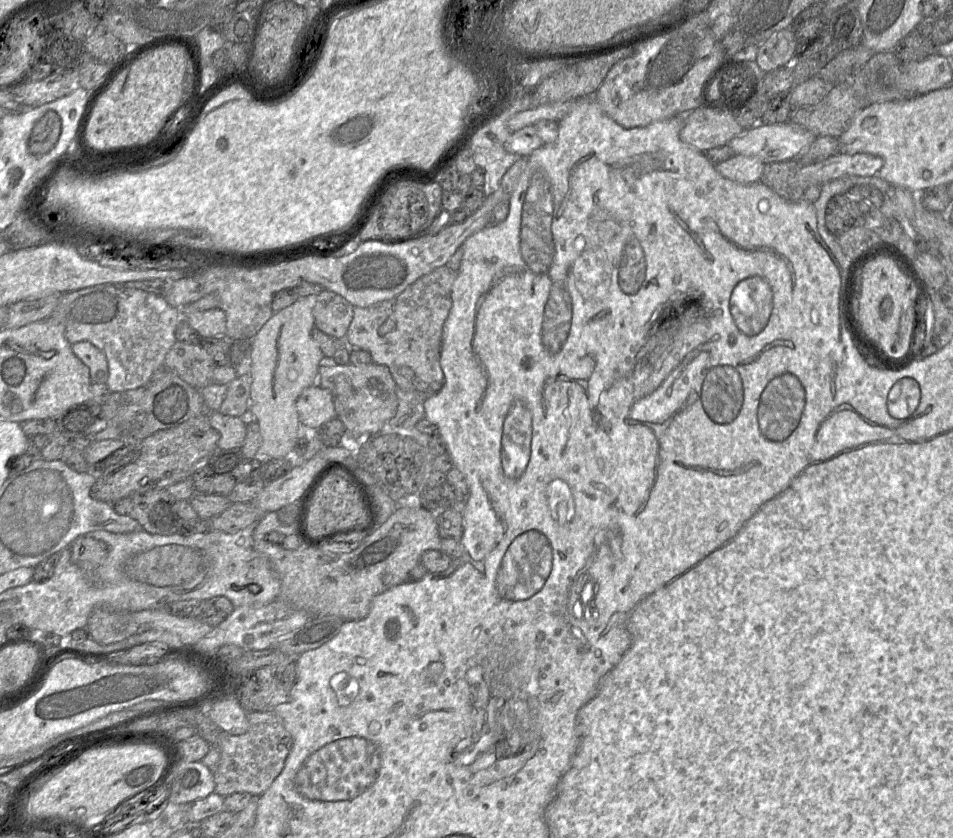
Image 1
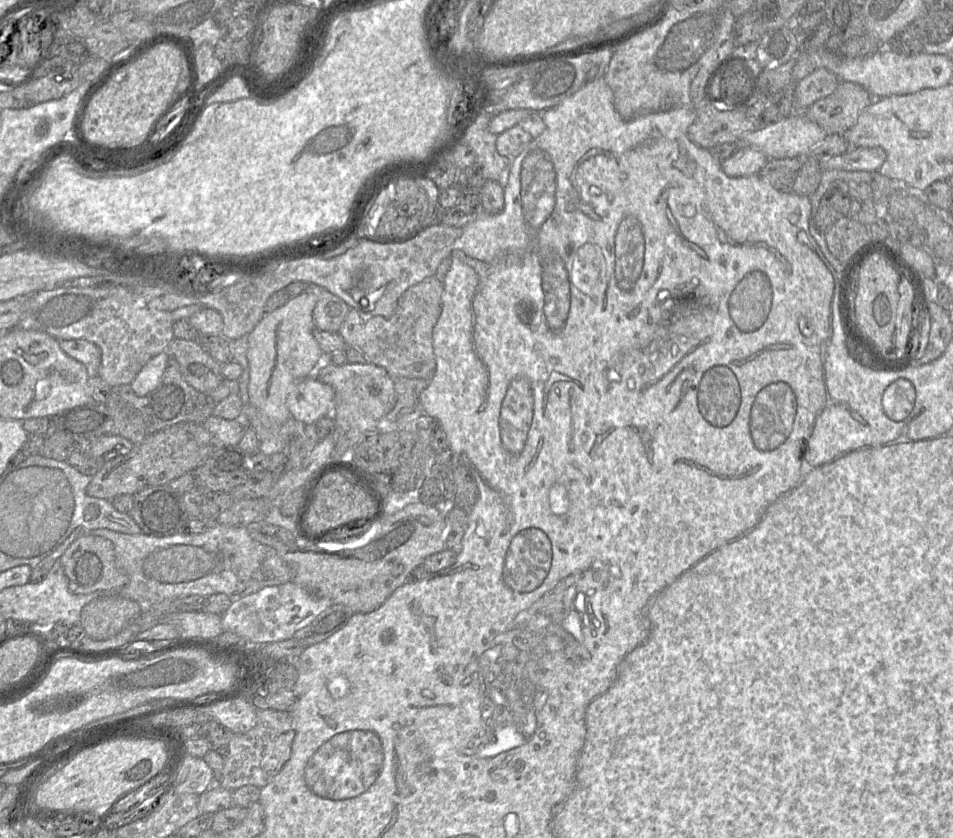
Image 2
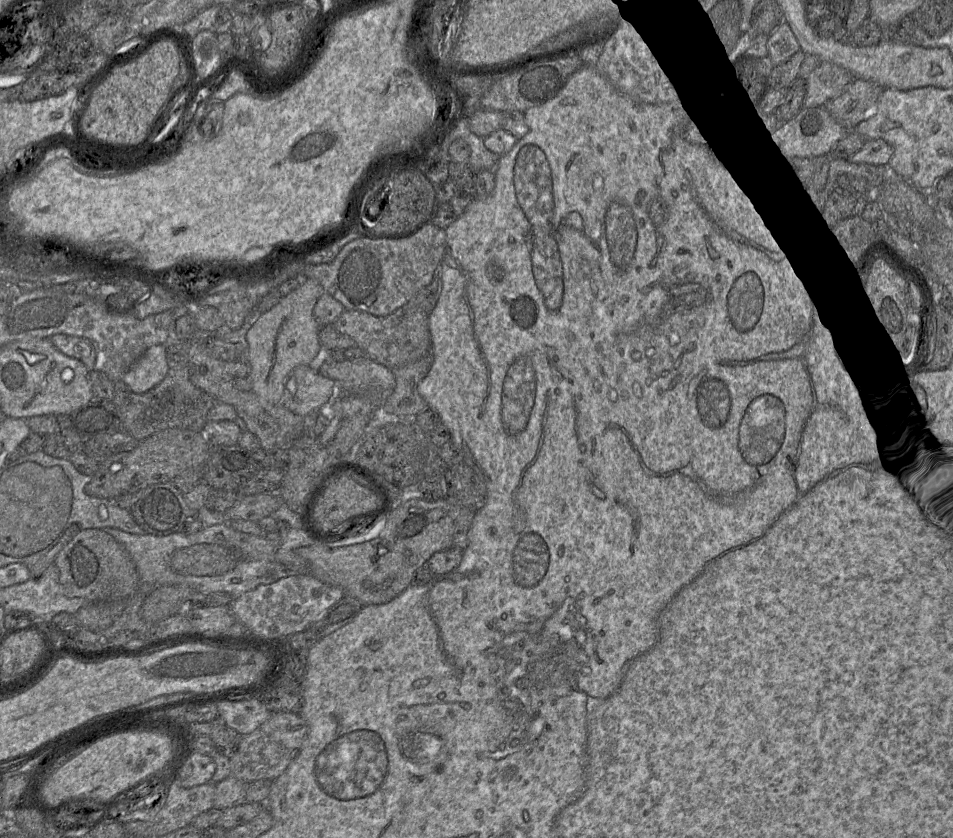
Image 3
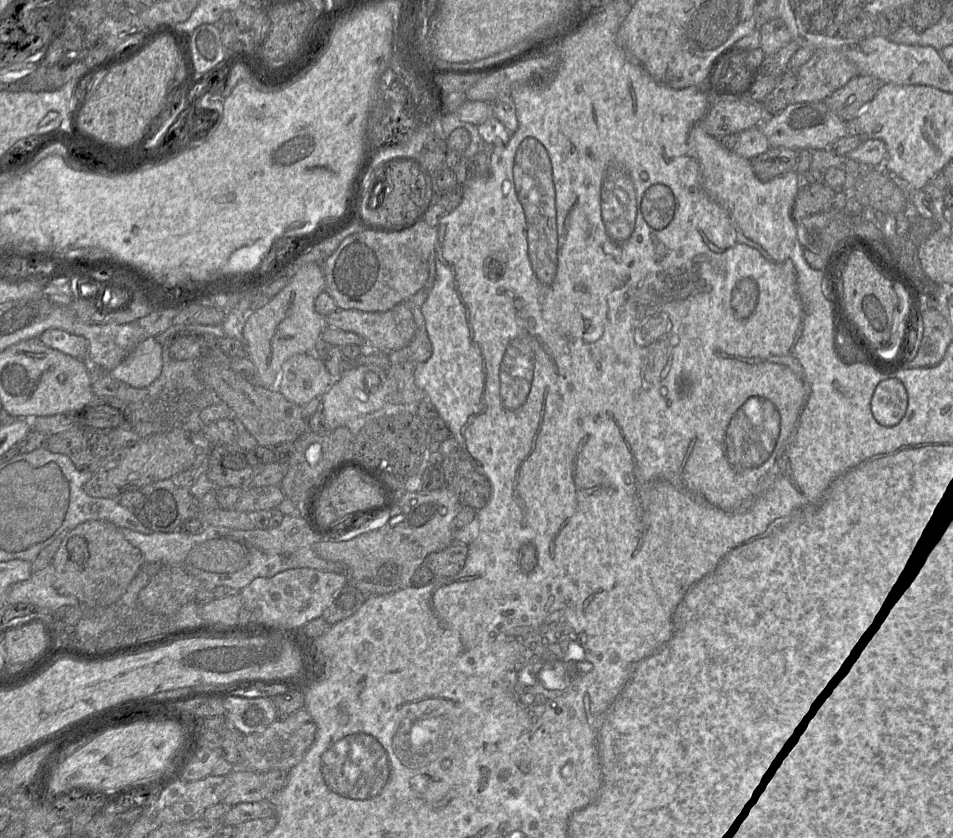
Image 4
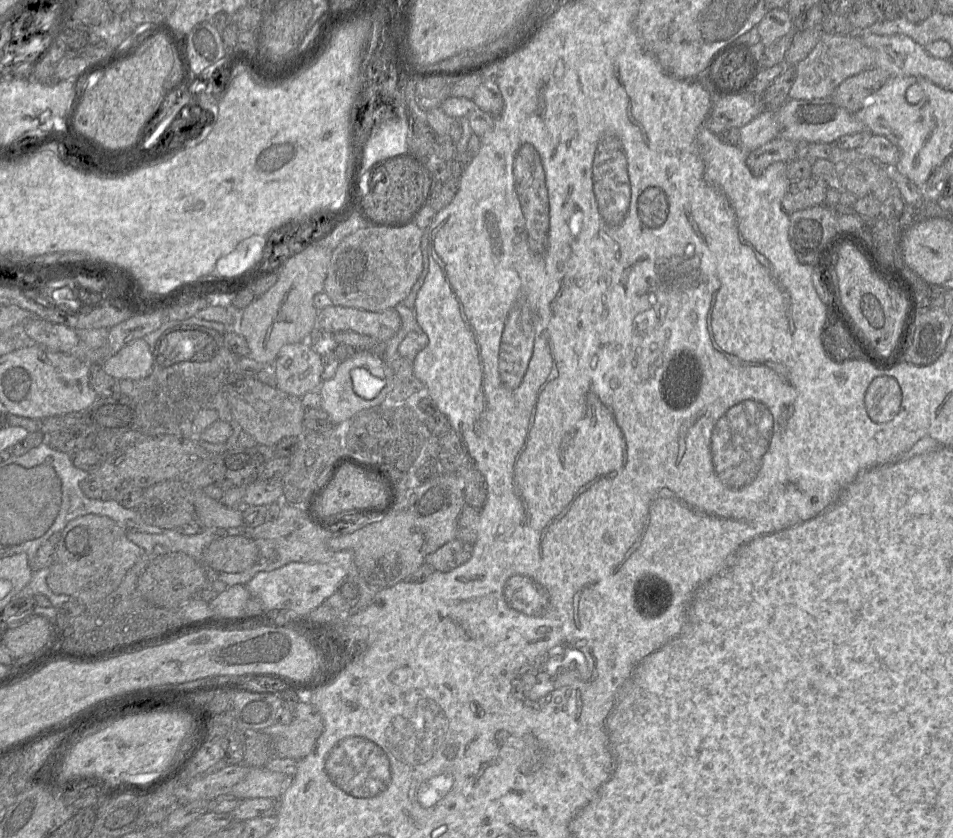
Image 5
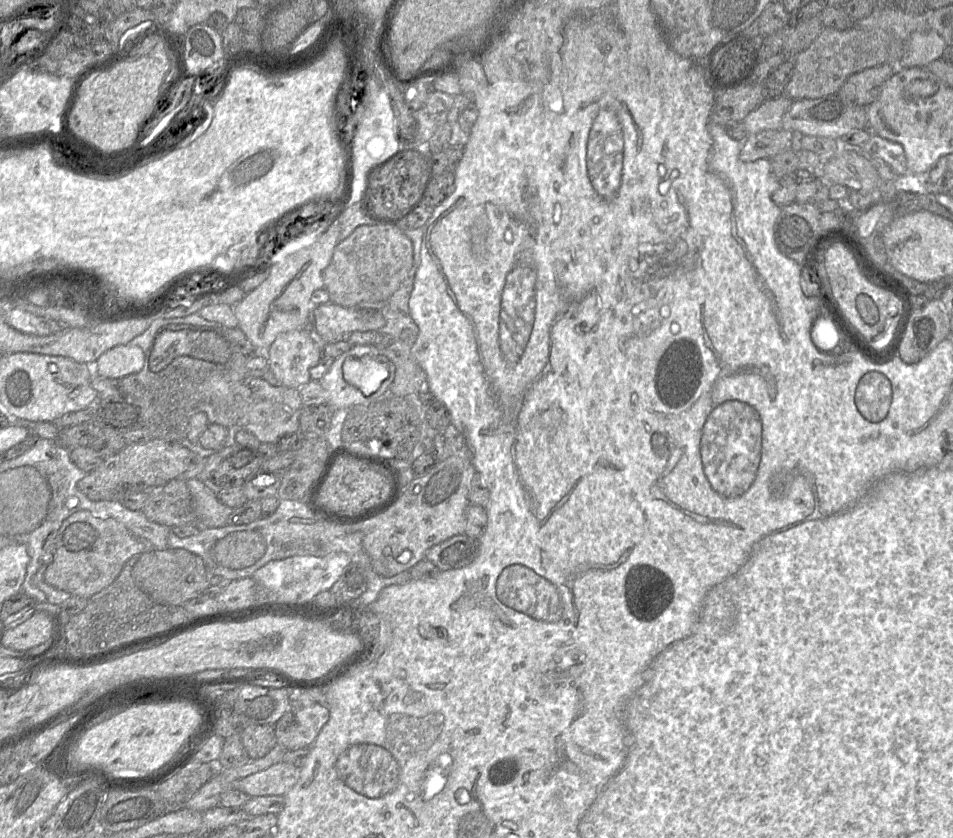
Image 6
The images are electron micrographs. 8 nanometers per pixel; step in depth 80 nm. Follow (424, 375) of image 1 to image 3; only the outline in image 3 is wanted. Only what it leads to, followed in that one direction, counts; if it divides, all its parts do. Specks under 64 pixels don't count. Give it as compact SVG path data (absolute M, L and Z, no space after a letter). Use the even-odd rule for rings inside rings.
M424 288L388 316L345 310L333 326L338 332L352 338L366 357L390 369L396 369L415 362L430 352L429 316L436 303L437 301L433 301L433 294Z

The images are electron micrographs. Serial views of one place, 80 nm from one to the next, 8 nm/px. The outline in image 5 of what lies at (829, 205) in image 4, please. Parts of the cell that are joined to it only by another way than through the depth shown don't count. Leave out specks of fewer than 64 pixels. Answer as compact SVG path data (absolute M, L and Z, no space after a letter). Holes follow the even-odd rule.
M811 176L790 186L782 199L782 209L787 215L824 204L827 184L822 179Z

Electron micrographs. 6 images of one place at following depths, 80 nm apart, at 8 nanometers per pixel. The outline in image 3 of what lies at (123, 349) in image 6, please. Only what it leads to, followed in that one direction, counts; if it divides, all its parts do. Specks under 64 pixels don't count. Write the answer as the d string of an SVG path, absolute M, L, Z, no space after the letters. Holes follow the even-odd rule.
M154 345L123 375L122 381L135 393L143 393L157 384L168 371L166 345Z

